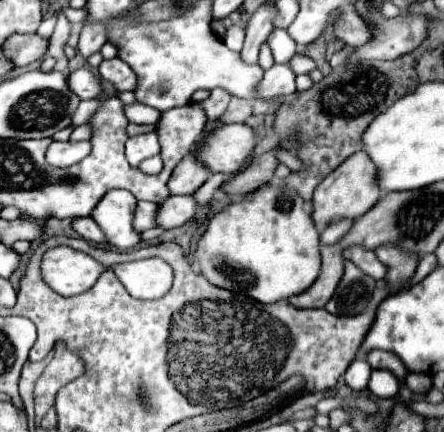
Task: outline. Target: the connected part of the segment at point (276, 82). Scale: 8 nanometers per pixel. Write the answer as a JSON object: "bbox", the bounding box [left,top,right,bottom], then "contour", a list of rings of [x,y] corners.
{"bbox":[258,65,296,99],"contour":[[[274,65],[264,73],[262,85],[258,87],[258,93],[264,99],[272,99],[278,95],[290,95],[296,91],[296,81],[294,81],[294,71],[290,65]]]}

